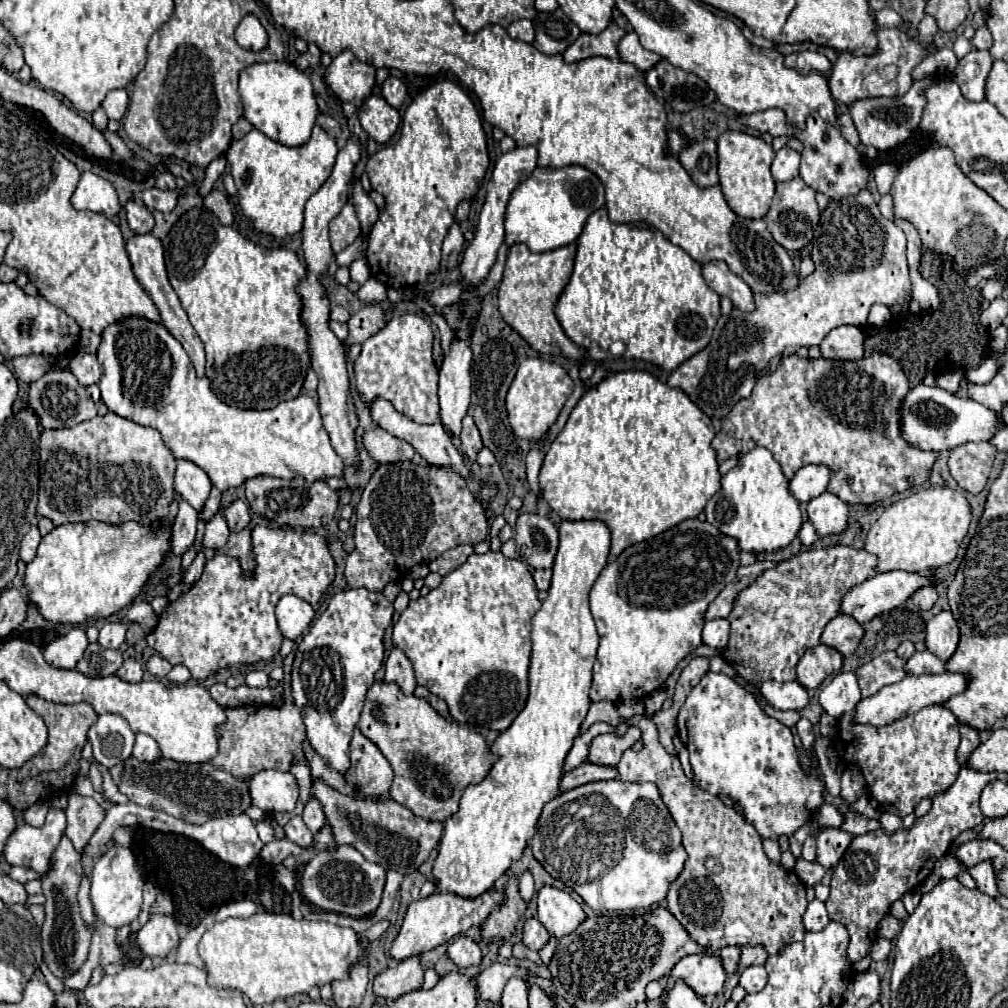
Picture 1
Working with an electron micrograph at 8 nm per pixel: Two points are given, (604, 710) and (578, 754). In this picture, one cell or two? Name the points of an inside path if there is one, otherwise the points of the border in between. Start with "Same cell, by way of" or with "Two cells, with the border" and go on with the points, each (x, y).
Two cells, with the border (580, 733), (586, 732), (591, 726), (593, 726), (593, 724), (596, 724), (600, 721), (610, 722), (612, 725), (615, 726)

